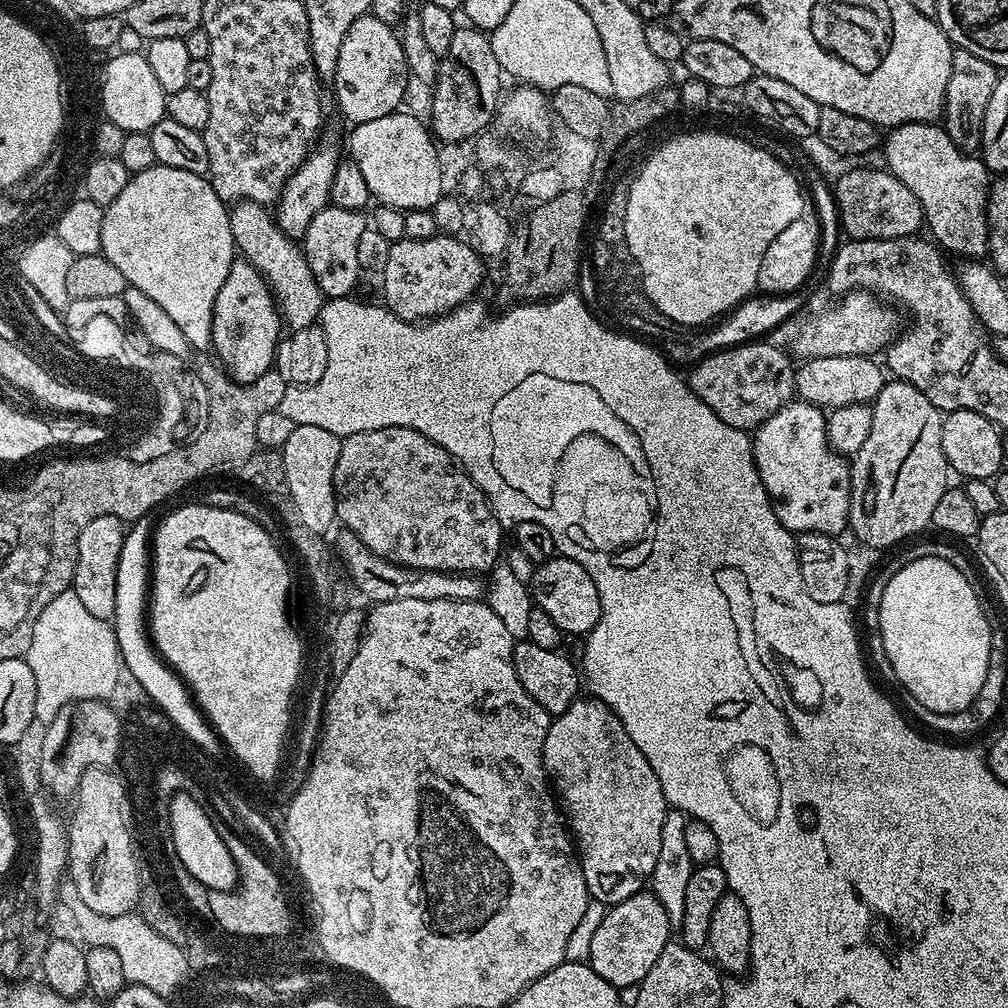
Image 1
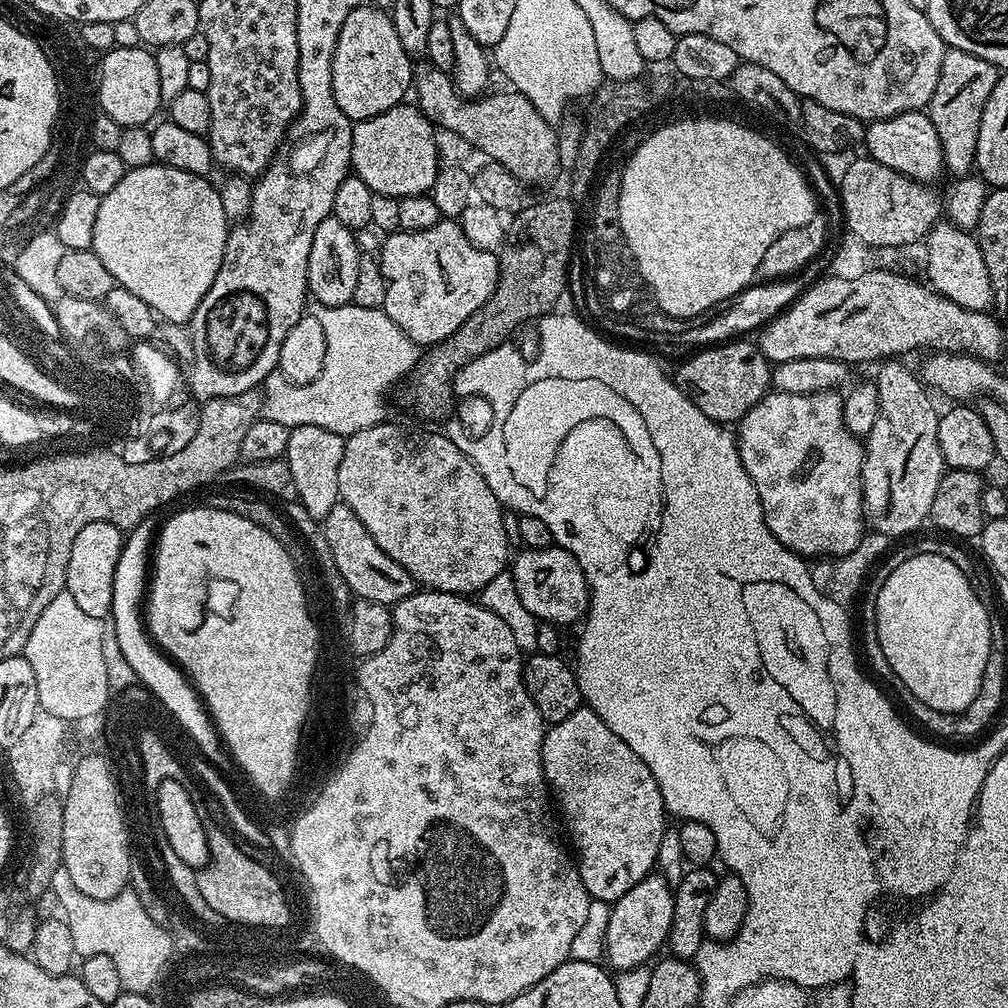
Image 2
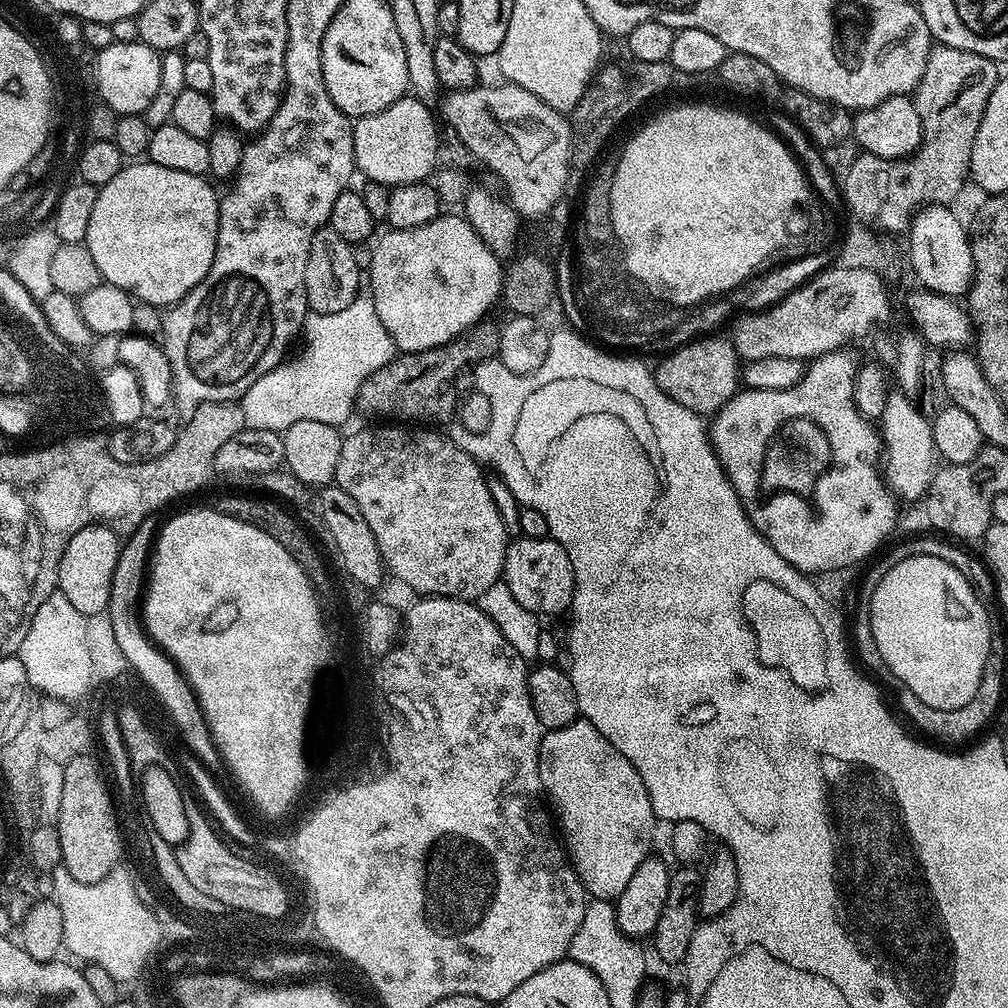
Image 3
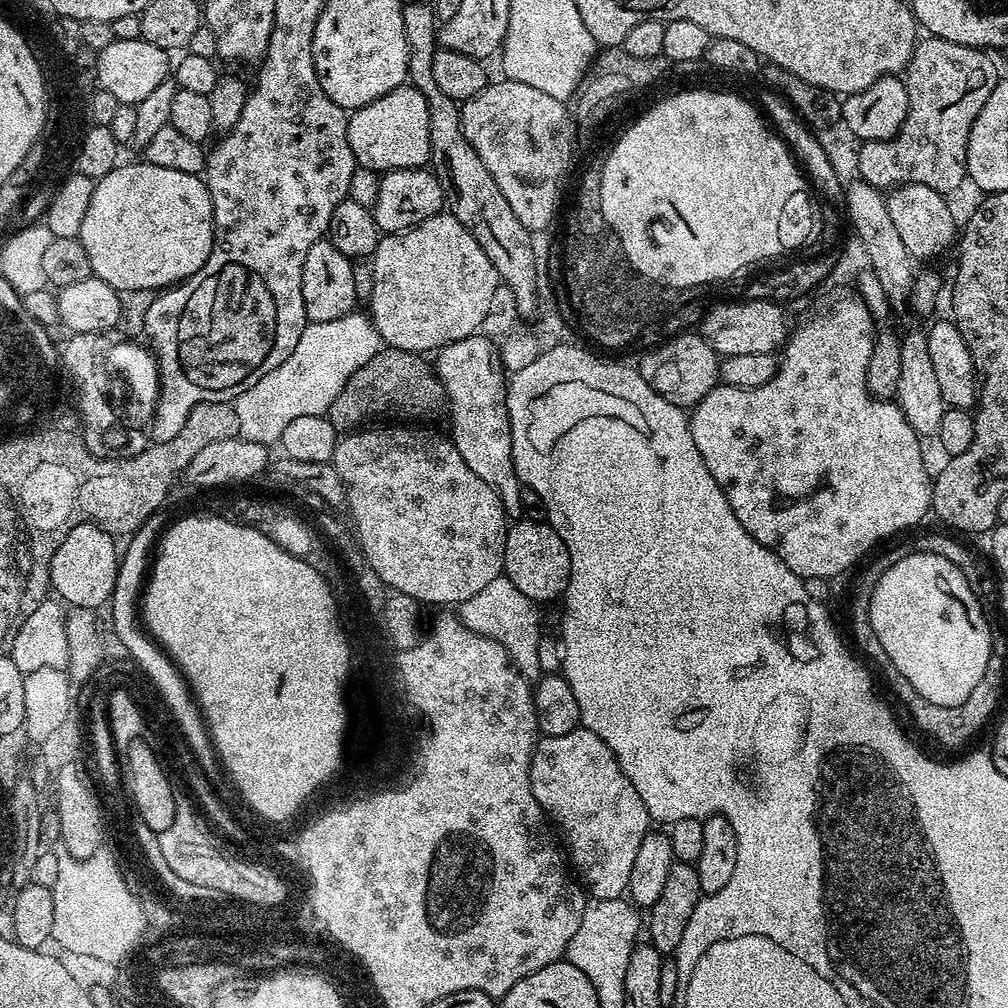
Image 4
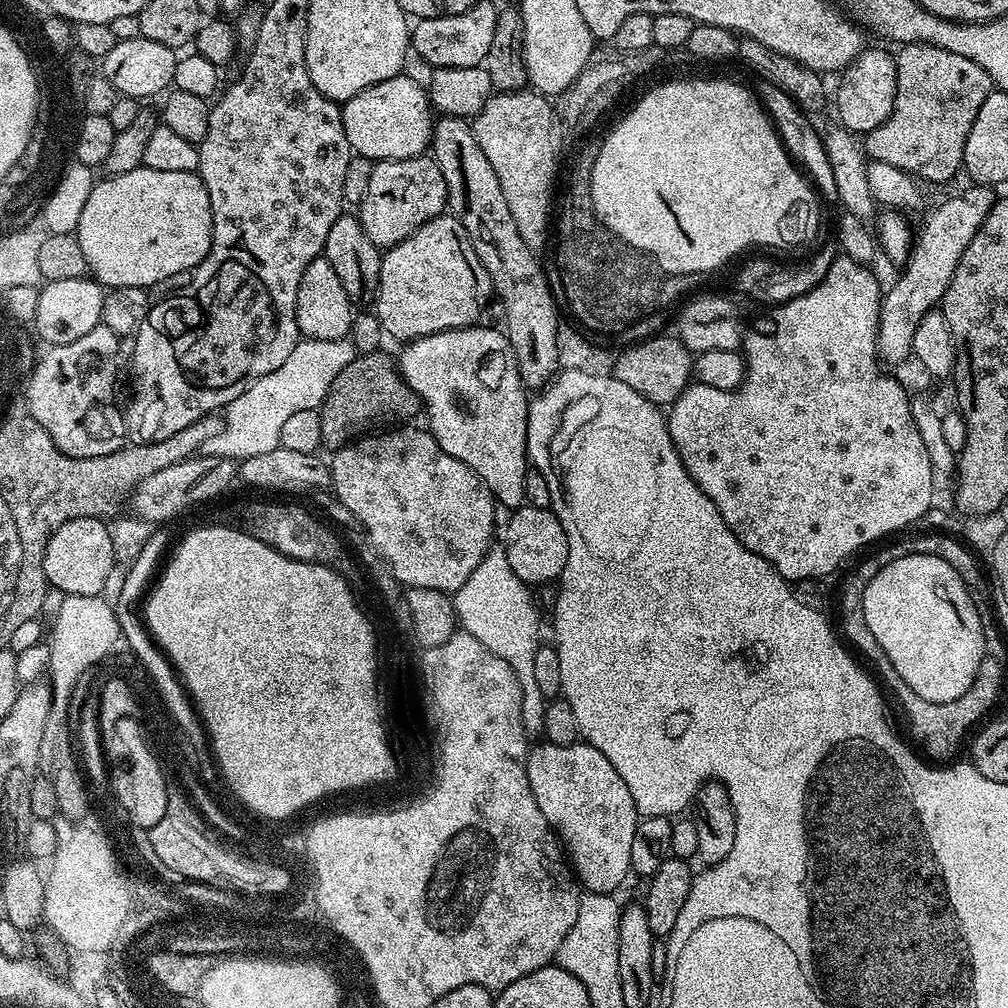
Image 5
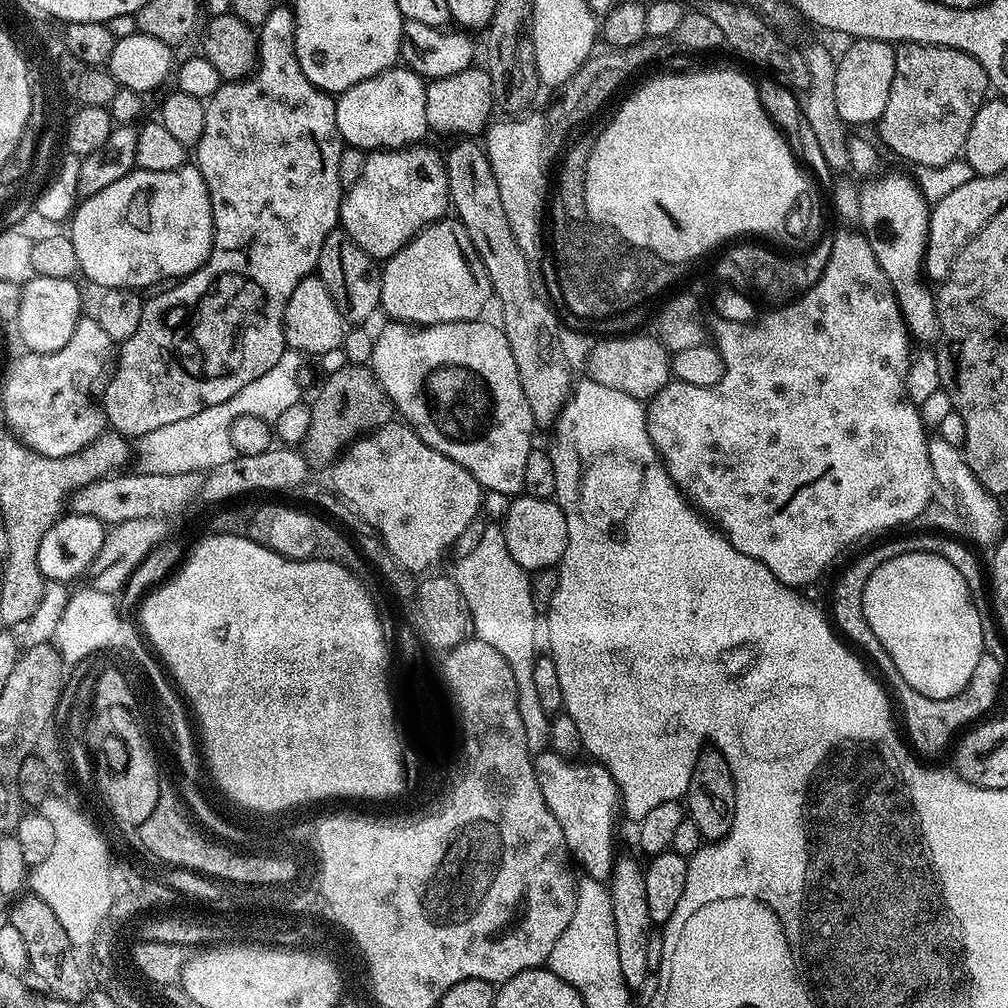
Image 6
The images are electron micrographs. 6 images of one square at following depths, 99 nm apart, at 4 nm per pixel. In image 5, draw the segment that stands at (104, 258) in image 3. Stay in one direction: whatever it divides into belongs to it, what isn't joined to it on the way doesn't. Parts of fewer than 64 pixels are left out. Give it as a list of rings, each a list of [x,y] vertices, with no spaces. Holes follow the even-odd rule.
[[[141,166],[126,174],[105,175],[103,179],[93,183],[74,233],[82,246],[82,254],[86,254],[89,273],[101,285],[109,289],[140,287],[148,290],[151,284],[160,284],[171,276],[183,277],[202,263],[212,245],[212,211],[206,186],[196,172],[150,170]]]

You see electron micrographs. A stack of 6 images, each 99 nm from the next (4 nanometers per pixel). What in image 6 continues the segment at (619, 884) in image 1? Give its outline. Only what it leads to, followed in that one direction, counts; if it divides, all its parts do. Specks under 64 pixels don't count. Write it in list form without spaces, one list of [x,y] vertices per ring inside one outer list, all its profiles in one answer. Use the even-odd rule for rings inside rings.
[[[551,750],[537,755],[534,760],[538,790],[550,806],[550,814],[558,818],[566,838],[568,855],[584,867],[583,875],[589,880],[607,881],[612,874],[612,826],[618,816],[618,789],[614,778],[595,762],[580,764],[562,759]]]

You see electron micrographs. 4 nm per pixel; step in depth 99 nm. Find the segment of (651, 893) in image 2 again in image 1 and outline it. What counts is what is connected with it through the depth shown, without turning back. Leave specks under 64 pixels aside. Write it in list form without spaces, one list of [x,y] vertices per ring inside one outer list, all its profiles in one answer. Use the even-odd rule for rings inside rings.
[[[642,890],[622,902],[611,905],[605,911],[598,931],[590,942],[587,963],[615,988],[635,989],[646,978],[646,974],[650,974],[650,966],[658,962],[658,954],[662,954],[664,947],[670,943],[671,936],[668,935],[673,935],[673,932],[674,927],[668,921],[662,902],[651,890]]]

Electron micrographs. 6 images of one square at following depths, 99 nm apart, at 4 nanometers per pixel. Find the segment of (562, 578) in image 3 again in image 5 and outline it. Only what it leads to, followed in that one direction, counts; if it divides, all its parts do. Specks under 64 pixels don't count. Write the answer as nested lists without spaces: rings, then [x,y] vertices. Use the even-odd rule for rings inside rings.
[[[525,503],[511,513],[508,525],[504,528],[504,556],[518,578],[526,585],[548,584],[559,581],[562,570],[568,565],[568,543],[566,530],[551,508],[535,508]]]

